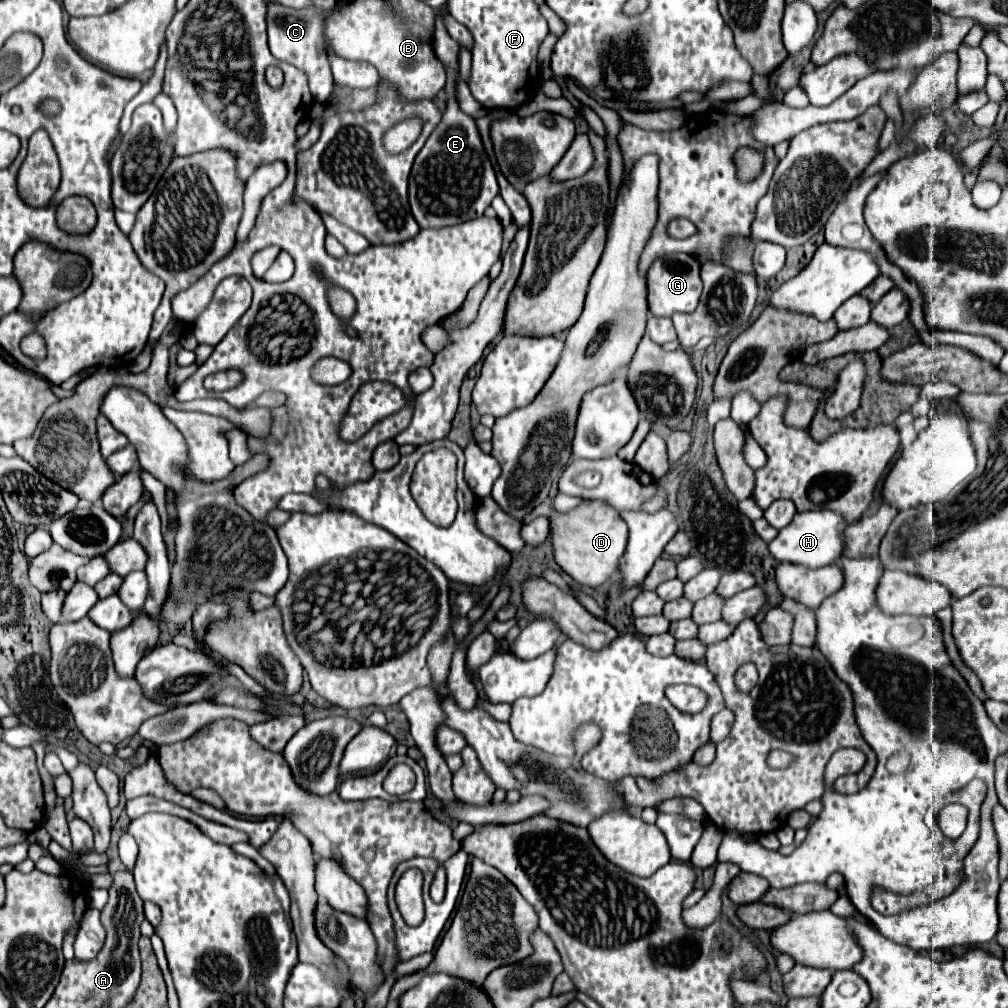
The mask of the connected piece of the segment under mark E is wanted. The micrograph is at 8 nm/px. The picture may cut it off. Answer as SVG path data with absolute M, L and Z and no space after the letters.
M446 6L436 16L434 52L438 60L448 68L448 84L446 84L448 108L438 128L430 134L424 148L418 152L412 172L410 172L410 186L408 186L412 216L416 218L420 228L446 228L446 226L456 226L456 224L474 220L482 216L484 210L494 200L494 196L498 196L496 174L482 148L474 118L462 114L454 100L452 70L458 68L458 62L456 62L458 42L448 36L442 16L440 16L442 12L446 12Z

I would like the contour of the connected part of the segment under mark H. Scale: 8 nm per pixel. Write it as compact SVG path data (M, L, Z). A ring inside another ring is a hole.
M814 510L814 512L796 512L794 520L778 532L778 536L768 544L772 556L778 562L804 564L808 568L822 568L836 562L844 552L844 526L846 520L832 510Z

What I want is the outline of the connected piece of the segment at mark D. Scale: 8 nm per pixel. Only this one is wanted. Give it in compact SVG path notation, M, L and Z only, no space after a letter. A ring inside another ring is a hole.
M590 500L566 514L560 514L552 510L548 504L540 504L525 516L523 522L530 523L540 514L548 516L550 520L556 562L580 586L598 588L604 582L608 582L614 574L620 572L620 558L624 556L626 544L628 544L628 528L626 528L626 522L620 518L620 514L612 506L600 500Z

